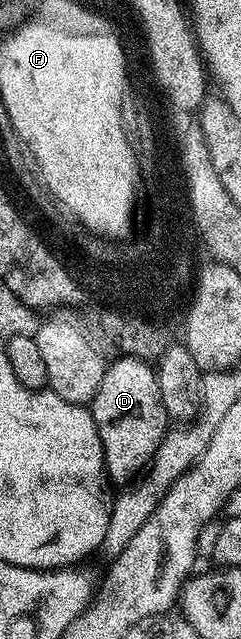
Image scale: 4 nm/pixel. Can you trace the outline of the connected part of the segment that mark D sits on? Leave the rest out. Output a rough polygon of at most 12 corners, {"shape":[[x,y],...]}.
{"shape":[[108,362],[91,412],[110,482],[132,482],[171,428],[154,366]]}

